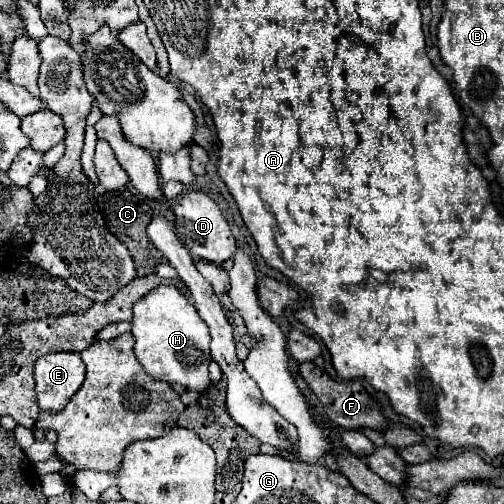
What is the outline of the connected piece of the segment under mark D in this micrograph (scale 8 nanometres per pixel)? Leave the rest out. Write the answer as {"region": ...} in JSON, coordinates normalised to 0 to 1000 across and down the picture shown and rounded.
{"region":[[[373,379],[361,391],[353,391],[353,399],[341,407],[345,427],[349,427],[349,462],[357,466],[357,474],[365,478],[365,486],[373,490],[377,506],[385,514],[409,514],[417,522],[437,526],[440,518],[456,514],[464,506],[464,498],[472,494],[468,474],[437,419],[437,411],[429,407],[429,399],[421,399],[409,383],[401,379]]]}

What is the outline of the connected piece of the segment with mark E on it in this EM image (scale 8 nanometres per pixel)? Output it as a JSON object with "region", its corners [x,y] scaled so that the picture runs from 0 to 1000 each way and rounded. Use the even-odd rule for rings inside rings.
{"region":[[[99,700],[67,720],[79,812],[119,815],[163,768],[171,728],[155,700]]]}

